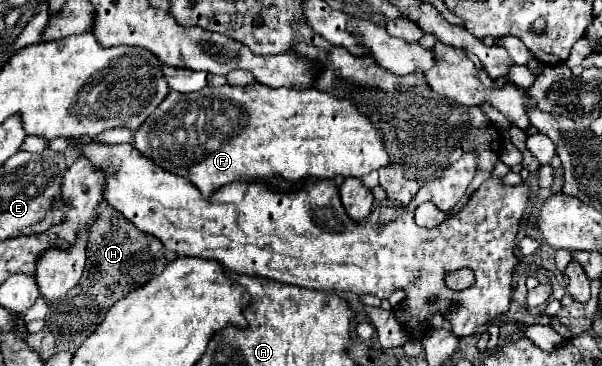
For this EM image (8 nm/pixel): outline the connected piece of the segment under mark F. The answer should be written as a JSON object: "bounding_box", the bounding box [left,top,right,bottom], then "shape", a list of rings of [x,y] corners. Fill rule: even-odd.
{"bounding_box":[134,83,390,197],"shape":[[[258,83],[248,87],[204,87],[196,93],[170,91],[134,133],[134,147],[162,169],[188,177],[204,197],[234,181],[282,177],[284,181],[296,183],[306,177],[362,177],[388,165],[390,159],[382,143],[382,133],[348,99],[336,99],[328,93],[318,93],[318,89],[270,89]]]}

